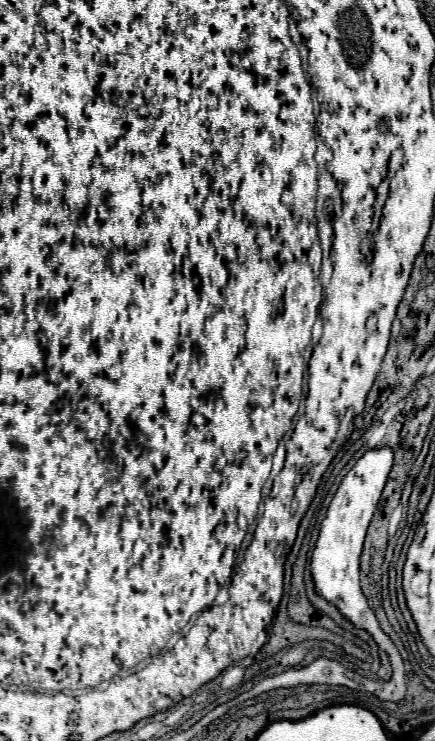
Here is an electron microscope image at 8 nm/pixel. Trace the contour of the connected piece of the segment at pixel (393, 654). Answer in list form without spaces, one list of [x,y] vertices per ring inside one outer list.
[[[382,447],[382,449],[370,449],[366,451],[356,465],[346,473],[346,477],[342,479],[328,511],[326,517],[320,525],[320,533],[318,533],[318,541],[312,553],[312,561],[310,561],[310,571],[312,571],[312,579],[314,579],[314,587],[316,593],[320,597],[324,597],[328,603],[336,605],[338,611],[354,625],[360,627],[364,631],[368,631],[376,645],[388,653],[390,657],[390,665],[392,665],[392,677],[390,681],[372,681],[372,679],[364,679],[364,687],[366,691],[374,693],[376,697],[384,699],[384,701],[400,701],[406,693],[406,677],[404,677],[404,663],[402,657],[396,649],[396,645],[392,643],[392,639],[380,629],[380,623],[374,617],[374,611],[368,607],[368,601],[360,589],[360,581],[358,581],[358,573],[360,573],[360,553],[362,553],[362,543],[366,537],[366,529],[368,523],[376,511],[378,499],[382,495],[384,483],[388,479],[388,473],[392,469],[392,459],[394,453],[390,447]]]

